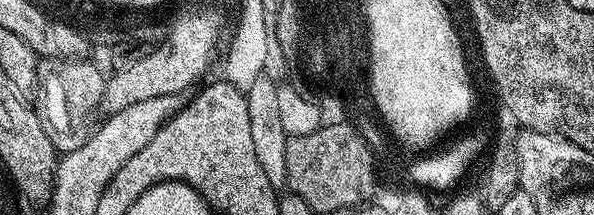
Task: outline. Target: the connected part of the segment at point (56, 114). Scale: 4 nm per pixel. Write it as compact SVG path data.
M47 57L37 69L37 81L33 92L33 106L39 112L49 141L53 141L56 151L66 153L73 149L81 149L87 140L89 127L79 123L91 111L103 102L103 84L105 75L84 58L61 59Z

